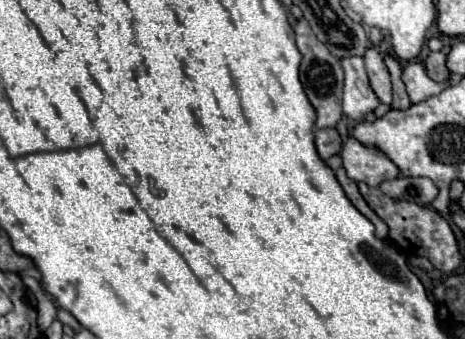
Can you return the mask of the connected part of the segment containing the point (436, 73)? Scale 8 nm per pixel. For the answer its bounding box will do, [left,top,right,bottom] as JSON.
[425,52,449,82]

